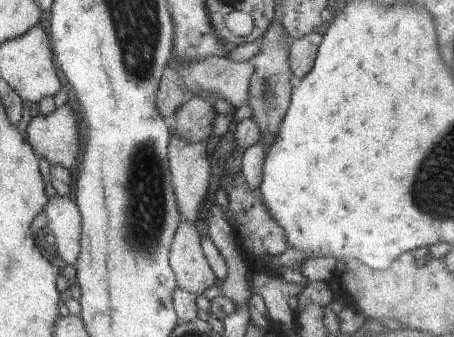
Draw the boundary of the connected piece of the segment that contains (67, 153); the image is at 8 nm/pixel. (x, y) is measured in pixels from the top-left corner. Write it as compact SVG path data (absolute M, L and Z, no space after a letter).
M70 103L56 108L50 115L32 117L26 133L27 142L36 154L52 167L64 167L74 174L81 155L76 117L70 111Z

